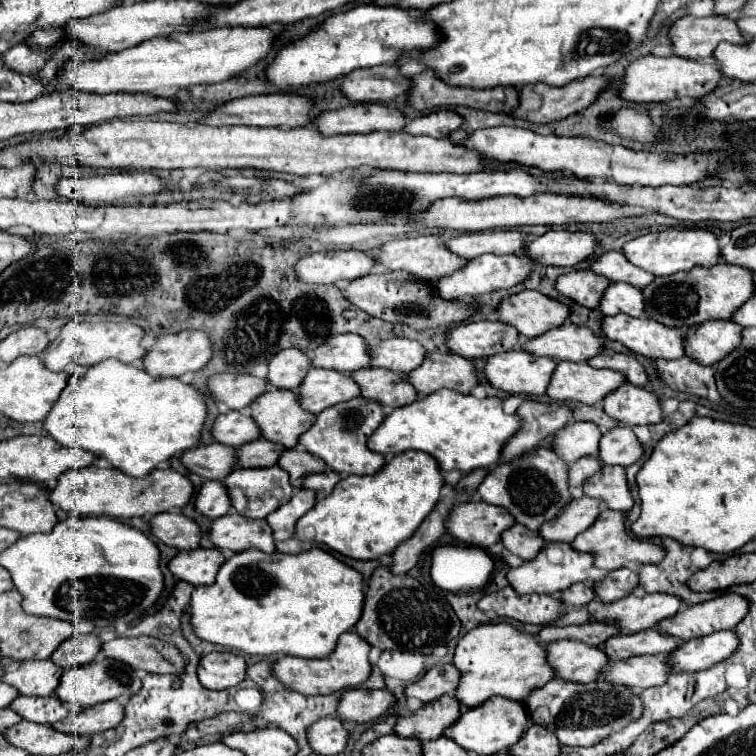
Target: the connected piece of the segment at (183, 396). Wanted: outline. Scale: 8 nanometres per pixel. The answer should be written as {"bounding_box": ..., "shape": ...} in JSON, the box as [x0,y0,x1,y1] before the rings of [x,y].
{"bounding_box":[44,358,208,478],"shape":[[[110,358],[88,368],[80,376],[78,374],[70,376],[68,386],[64,388],[62,396],[58,398],[48,418],[44,420],[44,428],[54,440],[58,440],[64,446],[90,450],[110,460],[114,468],[120,468],[130,476],[148,478],[150,472],[158,468],[158,464],[168,462],[172,456],[182,454],[200,444],[206,416],[208,410],[204,394],[192,384],[184,384],[178,378],[156,378],[144,372],[144,368]]]}

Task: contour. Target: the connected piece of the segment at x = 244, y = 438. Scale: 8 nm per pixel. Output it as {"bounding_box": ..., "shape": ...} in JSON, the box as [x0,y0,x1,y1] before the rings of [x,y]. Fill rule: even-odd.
{"bounding_box":[212,410,262,448],"shape":[[[230,410],[216,418],[212,434],[220,444],[240,448],[242,444],[260,438],[262,430],[250,414],[240,412],[240,410]]]}

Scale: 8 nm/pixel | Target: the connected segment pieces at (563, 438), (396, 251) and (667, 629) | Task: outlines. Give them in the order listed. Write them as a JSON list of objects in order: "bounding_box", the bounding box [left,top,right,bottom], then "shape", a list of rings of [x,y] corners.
[{"bounding_box":[554,422,602,464],"shape":[[[570,422],[556,434],[554,448],[558,448],[558,456],[572,464],[582,456],[598,456],[600,438],[602,432],[594,422]]]},{"bounding_box":[378,234,468,282],"shape":[[[438,234],[390,240],[388,244],[382,246],[382,252],[378,254],[378,262],[382,266],[386,266],[388,270],[404,270],[404,272],[414,274],[418,280],[426,280],[426,282],[436,282],[442,276],[450,276],[468,264],[466,258],[462,258],[462,256],[454,254],[450,248],[446,248],[442,236],[438,236]]]},{"bounding_box":[658,594,750,640],"shape":[[[722,594],[714,600],[680,608],[676,616],[662,620],[658,626],[664,634],[682,640],[708,636],[718,630],[732,630],[748,614],[750,602],[740,594]]]}]

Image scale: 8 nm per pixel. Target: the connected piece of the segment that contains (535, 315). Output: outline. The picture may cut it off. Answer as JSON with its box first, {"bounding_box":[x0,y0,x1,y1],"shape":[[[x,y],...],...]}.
{"bounding_box":[498,290,570,338],"shape":[[[524,290],[504,298],[498,306],[498,314],[500,322],[514,326],[524,336],[536,338],[564,324],[570,318],[570,306],[536,290]]]}

